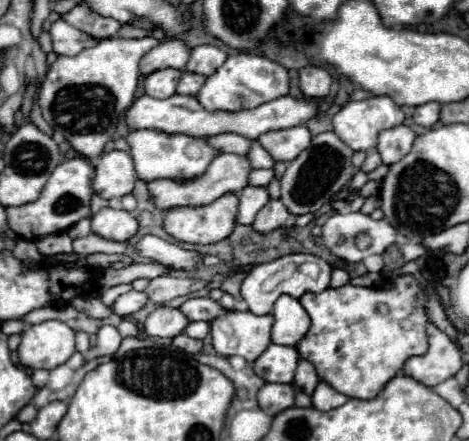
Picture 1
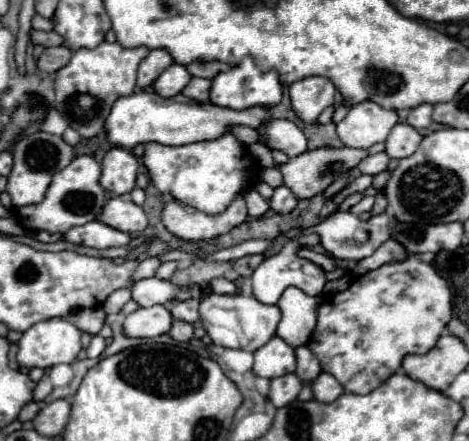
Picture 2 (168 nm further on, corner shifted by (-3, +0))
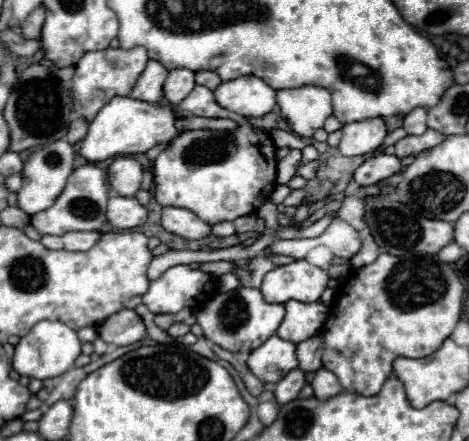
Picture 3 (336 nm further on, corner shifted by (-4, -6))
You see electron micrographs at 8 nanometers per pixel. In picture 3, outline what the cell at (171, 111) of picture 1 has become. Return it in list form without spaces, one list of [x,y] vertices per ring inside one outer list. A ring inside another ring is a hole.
[[[115,96],[109,104],[105,104],[97,116],[91,120],[87,136],[81,140],[79,154],[87,162],[101,162],[115,156],[127,154],[143,154],[155,144],[169,142],[177,136],[177,128],[173,128],[175,110],[171,106],[161,104],[145,104],[141,100],[133,100],[129,96]]]

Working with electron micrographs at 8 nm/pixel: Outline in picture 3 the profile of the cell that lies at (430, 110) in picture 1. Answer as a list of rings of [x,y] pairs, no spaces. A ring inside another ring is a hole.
[[[415,108],[403,118],[403,128],[409,134],[421,136],[427,130],[427,110],[425,108]]]

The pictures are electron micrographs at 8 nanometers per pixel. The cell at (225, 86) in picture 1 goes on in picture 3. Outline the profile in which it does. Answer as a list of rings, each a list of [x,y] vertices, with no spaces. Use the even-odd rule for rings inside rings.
[[[239,76],[215,90],[215,100],[241,116],[265,116],[275,106],[275,90],[257,76]]]

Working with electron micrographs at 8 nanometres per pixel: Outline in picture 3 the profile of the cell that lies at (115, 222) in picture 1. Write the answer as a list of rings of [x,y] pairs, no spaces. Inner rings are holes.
[[[111,196],[107,206],[107,220],[117,230],[139,228],[147,222],[147,208],[141,206],[135,198]]]

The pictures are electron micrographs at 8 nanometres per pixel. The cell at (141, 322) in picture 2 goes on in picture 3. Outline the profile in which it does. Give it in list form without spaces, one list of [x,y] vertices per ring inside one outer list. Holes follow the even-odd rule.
[[[123,308],[111,316],[107,316],[97,328],[97,336],[113,346],[127,346],[135,344],[145,336],[145,326],[135,310]]]

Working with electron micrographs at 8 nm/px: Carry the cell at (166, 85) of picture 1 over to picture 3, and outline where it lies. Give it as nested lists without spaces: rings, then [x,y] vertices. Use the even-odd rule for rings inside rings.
[[[175,68],[169,72],[163,92],[171,104],[179,104],[195,88],[195,72],[187,68]]]

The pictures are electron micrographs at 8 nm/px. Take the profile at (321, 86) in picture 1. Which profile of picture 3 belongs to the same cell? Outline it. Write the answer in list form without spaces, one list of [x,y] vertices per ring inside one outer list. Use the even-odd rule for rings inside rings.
[[[321,86],[277,90],[277,104],[281,116],[301,138],[311,138],[315,130],[323,128],[325,118],[331,116],[331,94]]]

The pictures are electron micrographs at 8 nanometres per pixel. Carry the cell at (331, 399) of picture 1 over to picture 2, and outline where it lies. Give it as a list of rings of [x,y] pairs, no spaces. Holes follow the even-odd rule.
[[[322,372],[322,374],[312,382],[312,392],[314,392],[314,400],[316,400],[316,402],[330,404],[330,402],[334,402],[338,396],[344,394],[344,388],[340,386],[340,382],[336,382],[336,378],[332,378],[332,374]]]

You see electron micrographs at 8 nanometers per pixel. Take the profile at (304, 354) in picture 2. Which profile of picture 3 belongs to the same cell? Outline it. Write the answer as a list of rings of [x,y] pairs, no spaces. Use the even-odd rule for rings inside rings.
[[[315,334],[297,344],[297,360],[303,372],[317,372],[317,368],[321,368],[321,356],[323,356],[323,336],[321,334]]]

